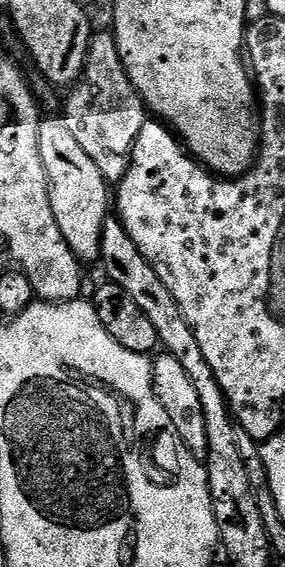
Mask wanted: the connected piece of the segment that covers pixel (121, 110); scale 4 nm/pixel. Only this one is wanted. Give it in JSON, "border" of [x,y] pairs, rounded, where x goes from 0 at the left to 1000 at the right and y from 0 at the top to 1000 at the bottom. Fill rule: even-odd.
{"border":[[[326,53],[295,125],[235,168],[218,208],[246,220],[246,236],[330,282],[330,291],[358,298],[368,319],[386,326],[418,325],[442,312],[477,243],[512,215],[512,190],[505,173],[470,157],[428,115],[414,72],[389,53]]]}

